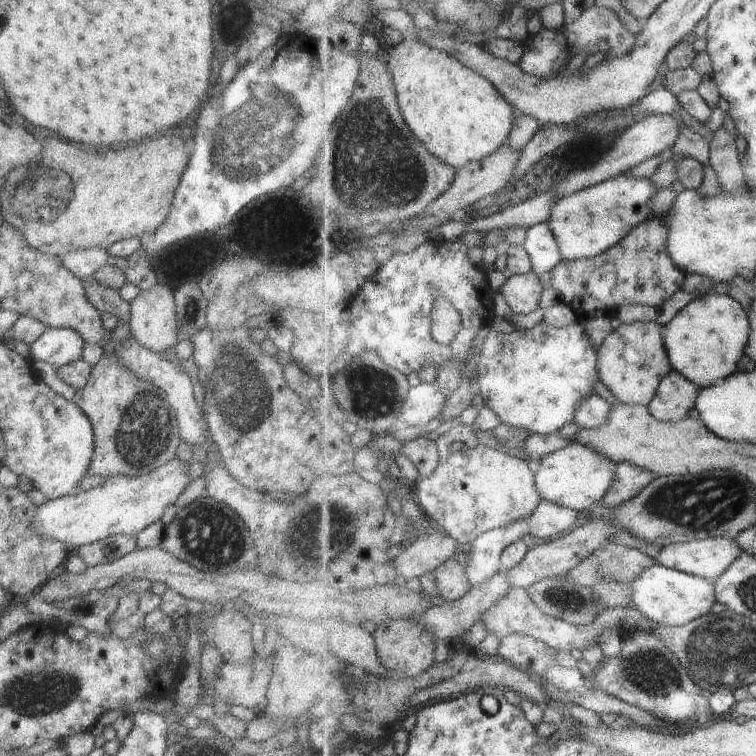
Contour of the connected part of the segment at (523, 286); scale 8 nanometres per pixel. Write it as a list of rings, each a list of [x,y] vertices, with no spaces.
[[[538,273],[512,274],[506,279],[500,294],[506,296],[506,300],[514,312],[532,314],[542,304],[544,284]]]

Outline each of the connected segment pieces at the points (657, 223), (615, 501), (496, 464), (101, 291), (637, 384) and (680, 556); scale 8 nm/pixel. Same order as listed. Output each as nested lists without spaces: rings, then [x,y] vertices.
[[[669,213],[648,219],[600,257],[562,261],[554,270],[554,288],[560,300],[570,305],[577,314],[589,313],[595,308],[615,313],[626,304],[664,306],[666,300],[685,288],[689,276],[670,254],[669,220]]]
[[[630,461],[621,462],[617,486],[609,492],[604,500],[607,509],[617,508],[635,499],[646,487],[649,487],[659,476],[650,469]]]
[[[460,424],[436,441],[441,452],[440,466],[432,476],[418,482],[420,494],[417,494],[417,498],[422,502],[422,511],[438,528],[459,541],[465,550],[470,548],[480,535],[494,529],[509,527],[537,511],[543,498],[538,488],[536,466],[533,463],[510,456],[506,452],[499,452],[499,449],[488,448],[480,442],[472,425]]]
[[[92,275],[83,280],[88,302],[100,312],[109,312],[119,318],[119,323],[129,324],[130,303],[124,301],[114,289],[102,286]]]
[[[660,322],[624,323],[610,333],[600,348],[599,368],[604,384],[620,403],[649,406],[657,398],[662,381],[674,370],[666,346],[667,328]]]
[[[712,537],[688,543],[666,545],[659,556],[662,565],[671,569],[718,580],[738,559],[745,549],[728,537]]]

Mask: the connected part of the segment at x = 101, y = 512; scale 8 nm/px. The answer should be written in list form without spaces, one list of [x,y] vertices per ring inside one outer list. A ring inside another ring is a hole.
[[[175,456],[152,472],[137,477],[114,475],[90,490],[78,490],[74,494],[46,501],[38,506],[35,514],[35,531],[43,539],[59,540],[69,551],[117,534],[136,536],[150,524],[160,521],[164,510],[184,492],[192,481],[188,475],[189,466],[189,461],[186,463]]]

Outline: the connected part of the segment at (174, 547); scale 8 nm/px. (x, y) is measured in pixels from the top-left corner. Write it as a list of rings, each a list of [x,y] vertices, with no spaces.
[[[208,496],[198,497],[184,508],[176,510],[176,516],[166,528],[159,547],[202,572],[214,574],[225,575],[239,570],[252,570],[258,562],[251,532],[241,516],[229,506]]]

